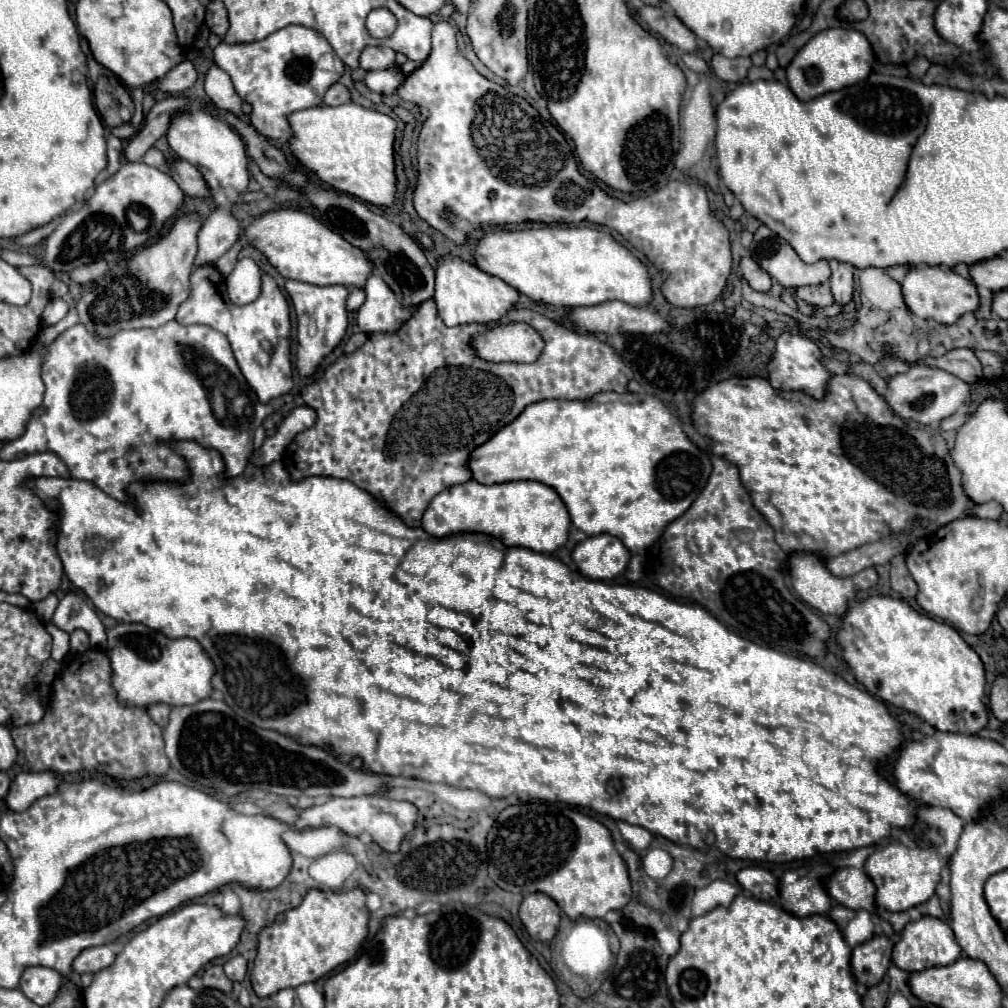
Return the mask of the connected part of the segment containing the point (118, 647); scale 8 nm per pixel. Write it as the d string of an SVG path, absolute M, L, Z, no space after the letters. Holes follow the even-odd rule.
M116 624L108 630L108 656L114 666L114 688L118 700L130 706L146 708L150 702L166 702L170 706L190 706L210 698L212 676L216 666L206 650L192 638L168 638L152 632L144 624ZM168 640L168 644L166 644Z

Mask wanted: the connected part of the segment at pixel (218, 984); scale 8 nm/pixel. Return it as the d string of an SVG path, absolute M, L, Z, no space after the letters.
M216 964L206 966L206 970L202 974L202 980L204 980L204 986L208 986L208 988L222 990L224 994L232 992L232 980L224 974L222 966L216 966Z

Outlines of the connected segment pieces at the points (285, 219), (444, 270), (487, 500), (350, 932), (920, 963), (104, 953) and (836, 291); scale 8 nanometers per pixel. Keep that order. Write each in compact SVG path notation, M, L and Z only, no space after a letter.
M292 208L266 212L246 228L242 240L236 242L216 262L216 270L224 278L234 268L238 260L236 256L244 244L254 244L268 258L268 262L280 272L280 276L308 282L314 286L342 284L346 288L364 288L368 276L372 274L372 262L360 248L352 246L340 234L334 234L332 230L322 226L322 222L318 222L314 216Z
M446 256L436 266L434 300L438 304L438 312L446 326L460 326L460 324L472 324L472 322L488 324L504 318L520 300L520 292L510 284L506 284L504 280L478 270L470 262L464 262L456 256Z
M468 480L464 484L456 484L456 486L442 490L430 502L428 510L422 516L422 528L430 536L436 536L436 538L444 538L450 534L460 534L460 532L478 532L478 534L486 534L486 536L500 540L504 546L522 546L522 548L530 548L534 552L546 554L546 552L558 550L568 540L570 516L558 492L542 482L530 482L530 480L522 482L520 480L520 482L484 486L484 484L478 484L476 480Z
M360 888L344 890L344 892L310 890L298 908L280 914L272 926L260 932L258 954L256 954L254 970L252 970L252 988L256 996L266 998L284 988L296 988L304 982L316 982L318 978L326 976L334 968L352 960L362 940L368 936L368 918L370 918L370 912L366 908L366 894Z
M922 916L916 922L908 922L902 930L900 942L894 944L892 950L892 962L900 968L900 970L908 970L908 972L916 972L916 970L924 970L928 966L946 966L952 964L954 960L960 958L960 946L954 938L954 932L950 928L950 924L946 924L940 918L934 916Z
M94 946L94 948L86 948L82 950L82 954L74 960L74 972L84 974L96 974L104 968L108 968L112 962L116 960L116 954L110 946Z
M838 264L838 268L830 276L830 290L834 294L834 300L840 304L848 304L852 300L854 292L854 278L852 278L852 266L850 264Z

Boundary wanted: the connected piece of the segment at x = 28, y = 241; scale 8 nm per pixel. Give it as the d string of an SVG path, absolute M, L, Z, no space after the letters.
M52 222L48 226L36 228L36 230L28 232L28 234L24 234L24 236L16 238L16 242L18 242L18 246L36 246L42 238L46 238L46 234L50 234L50 230L54 230L54 224Z

